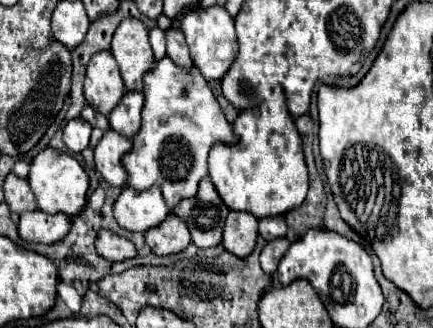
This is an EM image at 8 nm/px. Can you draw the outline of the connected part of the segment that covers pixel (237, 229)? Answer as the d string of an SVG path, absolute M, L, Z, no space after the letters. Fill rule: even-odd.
M229 211L225 221L223 245L237 257L247 257L257 241L257 217L245 211Z

